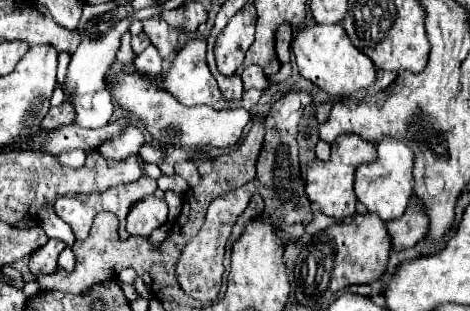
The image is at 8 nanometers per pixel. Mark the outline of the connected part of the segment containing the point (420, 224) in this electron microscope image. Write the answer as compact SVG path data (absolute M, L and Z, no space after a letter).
M415 195L413 201L409 201L405 215L401 215L401 219L393 219L387 223L387 231L391 235L393 247L399 251L413 247L417 241L421 241L427 235L427 227L429 227L427 211L421 205L421 201L415 199Z

